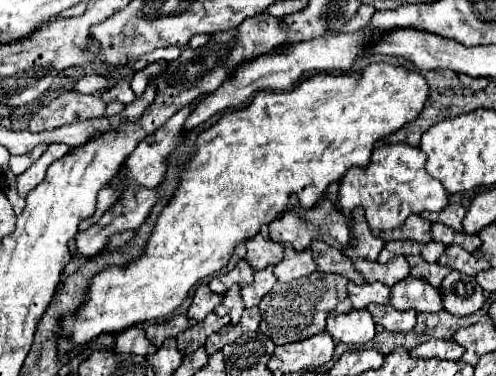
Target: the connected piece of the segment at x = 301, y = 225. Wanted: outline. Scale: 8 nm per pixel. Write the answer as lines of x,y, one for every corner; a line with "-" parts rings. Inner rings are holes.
290,197
288,209
270,223
270,239
284,243
284,245
292,245
296,251
304,251
310,247
310,243
314,239
320,239
324,243
328,243
334,249
346,249
350,245
350,223
348,217
334,207
334,203
330,199
322,199
320,203
316,203
312,209
304,209
298,201
298,197

